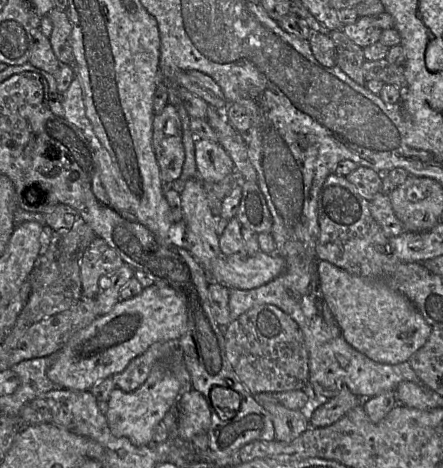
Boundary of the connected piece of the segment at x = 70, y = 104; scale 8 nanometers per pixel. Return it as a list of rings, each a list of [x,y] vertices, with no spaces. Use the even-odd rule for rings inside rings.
[[[76,76],[68,89],[60,95],[60,102],[64,110],[63,118],[76,125],[89,142],[88,138],[91,138],[94,128],[87,118],[82,89]]]

